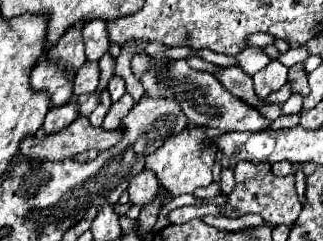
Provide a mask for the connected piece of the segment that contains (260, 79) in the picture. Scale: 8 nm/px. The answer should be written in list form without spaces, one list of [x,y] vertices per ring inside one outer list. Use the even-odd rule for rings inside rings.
[[[269,61],[267,67],[255,73],[255,93],[267,97],[269,93],[279,91],[287,83],[287,67],[279,61]]]

